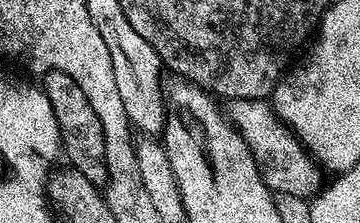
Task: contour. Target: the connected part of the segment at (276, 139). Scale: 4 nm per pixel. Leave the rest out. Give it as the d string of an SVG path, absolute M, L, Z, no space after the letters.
M254 99L229 100L226 105L226 116L236 130L246 139L246 147L250 147L250 155L258 165L258 171L273 194L285 193L309 199L316 196L322 188L322 170L315 164L308 152L300 143L300 138L276 116L267 100Z

